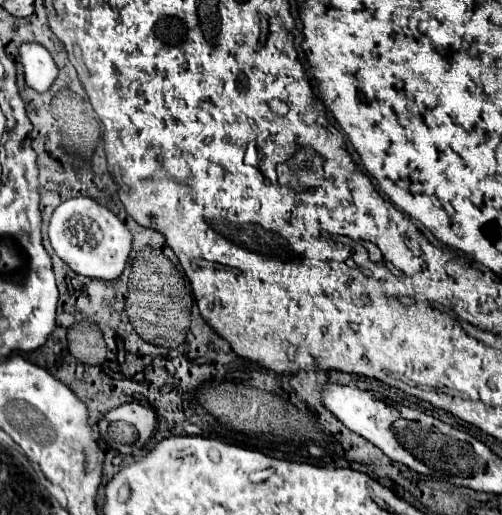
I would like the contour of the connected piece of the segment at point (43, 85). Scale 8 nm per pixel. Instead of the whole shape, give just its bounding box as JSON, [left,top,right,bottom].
[18,42,58,92]

